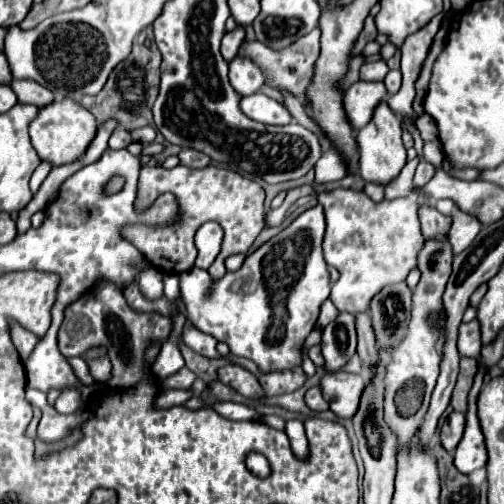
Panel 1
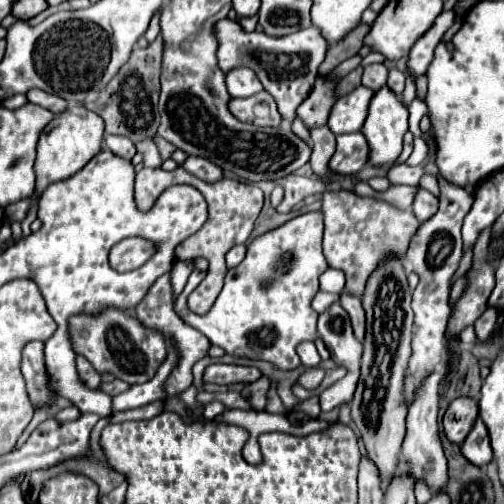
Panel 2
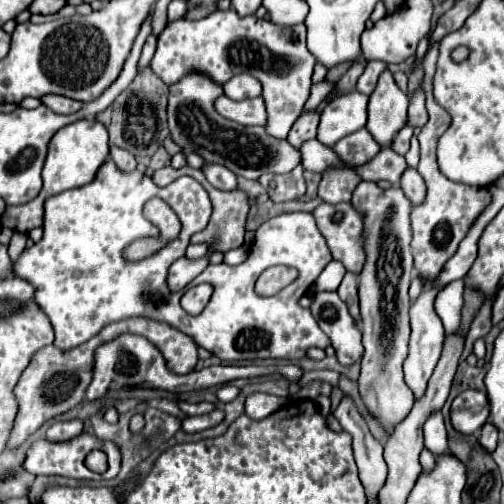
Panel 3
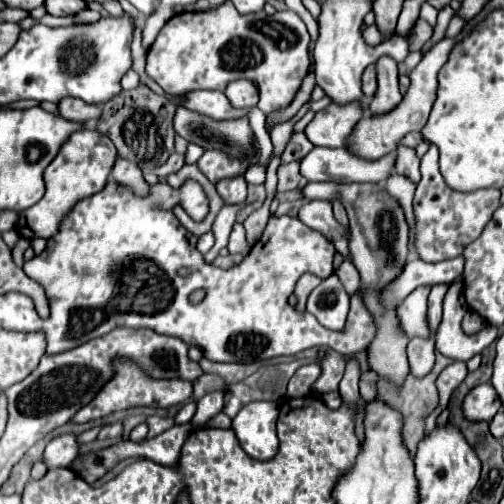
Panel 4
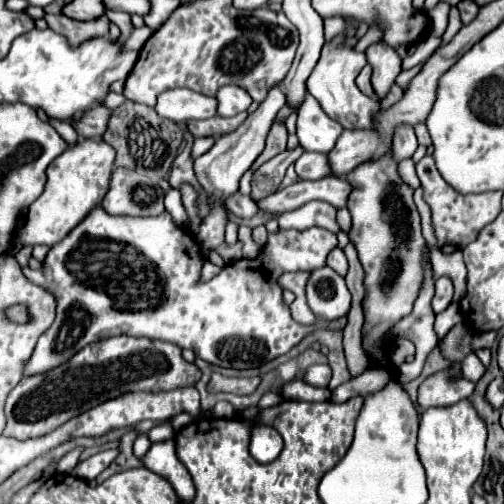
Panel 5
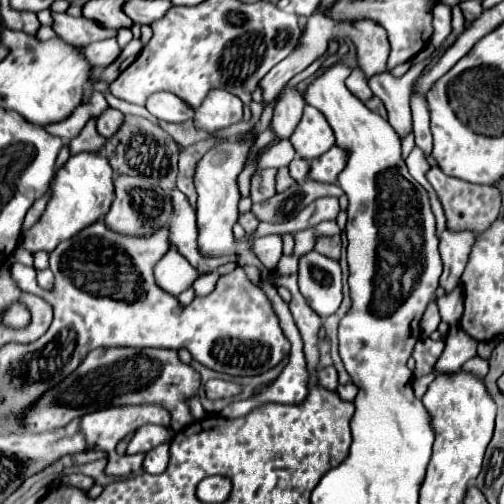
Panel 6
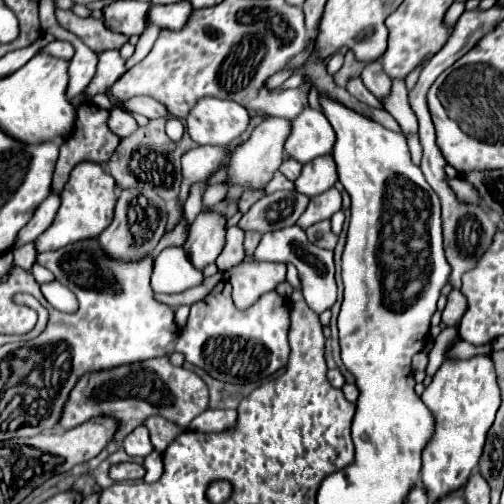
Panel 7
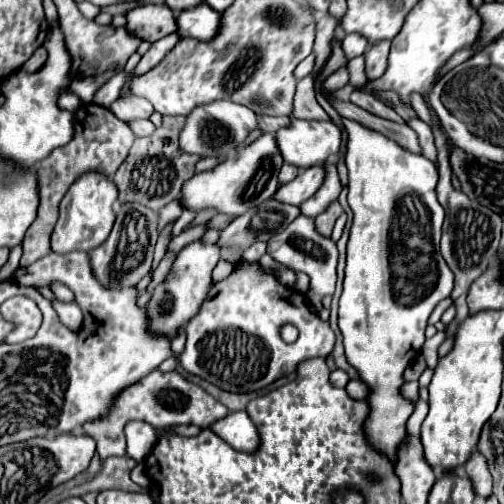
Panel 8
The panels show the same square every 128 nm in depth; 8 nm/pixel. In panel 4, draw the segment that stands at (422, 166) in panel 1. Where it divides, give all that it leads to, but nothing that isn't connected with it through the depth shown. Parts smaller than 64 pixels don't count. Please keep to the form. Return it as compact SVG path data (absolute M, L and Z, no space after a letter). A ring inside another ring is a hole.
M316 146L300 162L300 174L308 182L384 182L394 164L394 154L368 162L352 156L346 148Z

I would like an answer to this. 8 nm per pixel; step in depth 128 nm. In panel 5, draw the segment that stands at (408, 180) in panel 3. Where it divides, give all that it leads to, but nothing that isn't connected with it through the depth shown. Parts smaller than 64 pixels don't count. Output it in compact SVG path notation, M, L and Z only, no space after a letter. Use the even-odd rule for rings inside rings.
M400 124L400 128L396 128L394 132L394 140L392 140L392 150L394 150L394 158L402 160L402 158L410 158L416 150L418 142L416 142L416 134L414 128L408 124Z

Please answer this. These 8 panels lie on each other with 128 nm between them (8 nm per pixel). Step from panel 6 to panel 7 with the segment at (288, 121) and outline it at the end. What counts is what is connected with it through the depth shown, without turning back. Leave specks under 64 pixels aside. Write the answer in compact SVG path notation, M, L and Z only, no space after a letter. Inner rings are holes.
M268 118L264 122L260 122L252 136L236 146L230 162L228 162L228 178L226 178L226 184L228 186L242 186L244 190L248 192L256 192L256 190L264 190L266 184L274 178L276 170L280 168L282 164L282 158L284 158L284 142L286 142L286 136L290 132L290 122L284 120L284 118Z

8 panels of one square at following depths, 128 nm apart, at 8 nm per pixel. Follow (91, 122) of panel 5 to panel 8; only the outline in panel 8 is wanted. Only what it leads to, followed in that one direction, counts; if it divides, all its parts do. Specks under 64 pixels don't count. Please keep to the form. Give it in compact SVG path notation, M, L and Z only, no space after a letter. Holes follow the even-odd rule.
M134 120L134 122L130 124L130 128L132 128L132 132L134 132L136 136L150 136L150 132L156 130L156 126L154 126L150 120Z

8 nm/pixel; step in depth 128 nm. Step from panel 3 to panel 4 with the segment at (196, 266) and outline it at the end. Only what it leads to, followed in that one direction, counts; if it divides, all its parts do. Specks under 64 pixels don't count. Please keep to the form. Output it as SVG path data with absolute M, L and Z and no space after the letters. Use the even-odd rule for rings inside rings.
M224 206L224 208L218 212L218 216L216 216L216 220L214 220L214 226L212 226L212 232L214 232L214 236L216 236L216 244L212 246L212 250L210 250L208 254L204 254L204 260L206 260L206 262L212 262L212 260L218 256L218 252L228 244L228 236L230 236L232 224L234 224L234 220L236 220L238 208L240 208L240 206Z

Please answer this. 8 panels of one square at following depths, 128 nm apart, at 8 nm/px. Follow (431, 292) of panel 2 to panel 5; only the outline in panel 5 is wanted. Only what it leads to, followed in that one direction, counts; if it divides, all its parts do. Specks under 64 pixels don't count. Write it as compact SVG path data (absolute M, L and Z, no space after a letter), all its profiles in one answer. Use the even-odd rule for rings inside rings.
M424 156L416 164L416 172L418 172L418 178L424 186L424 200L432 208L432 224L434 224L434 230L436 230L438 248L442 252L450 254L450 252L462 250L466 244L476 240L478 232L500 214L500 200L502 200L500 190L482 192L482 194L460 194L460 192L452 190L452 186L446 184L446 180L440 176L440 172L434 166L432 156Z

